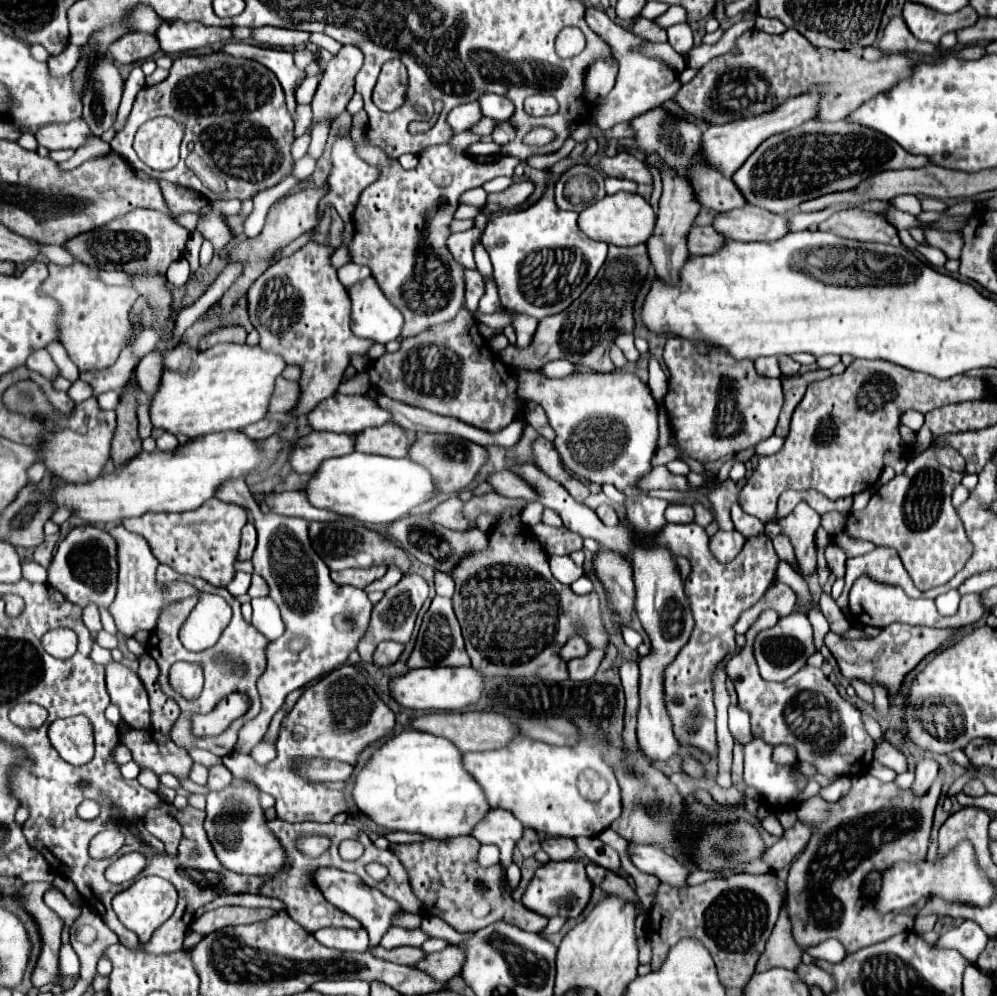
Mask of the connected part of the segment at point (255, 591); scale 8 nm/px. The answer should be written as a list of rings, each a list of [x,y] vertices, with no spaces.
[[[252,574],[252,586],[248,590],[248,596],[252,596],[252,598],[256,598],[256,596],[268,596],[268,584],[266,584],[266,580],[262,576]]]

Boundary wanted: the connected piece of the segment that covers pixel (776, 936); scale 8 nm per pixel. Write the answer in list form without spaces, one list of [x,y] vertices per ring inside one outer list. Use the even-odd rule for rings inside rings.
[[[782,908],[780,918],[768,938],[766,950],[756,964],[756,972],[766,972],[768,968],[774,966],[796,970],[800,964],[802,964],[802,950],[796,946],[796,942],[792,942],[792,934],[788,930],[788,918]]]

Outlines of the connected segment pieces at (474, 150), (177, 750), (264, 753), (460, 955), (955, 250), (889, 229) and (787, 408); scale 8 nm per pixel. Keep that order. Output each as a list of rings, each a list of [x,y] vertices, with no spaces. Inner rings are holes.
[[[482,140],[482,142],[478,142],[478,144],[472,144],[472,146],[467,149],[467,153],[471,156],[473,154],[474,156],[499,154],[500,146],[498,146],[498,144],[494,144],[494,142],[490,142],[490,140],[488,140],[488,142],[484,142],[484,140]]]
[[[128,730],[120,736],[120,742],[132,752],[132,760],[142,768],[150,768],[156,776],[172,774],[176,778],[186,778],[192,768],[192,760],[184,748],[176,746],[168,736],[156,730]]]
[[[260,742],[258,746],[254,746],[254,750],[250,752],[250,756],[258,762],[258,764],[268,764],[272,758],[276,758],[276,748],[272,744]]]
[[[450,944],[446,950],[428,954],[424,962],[420,962],[420,970],[432,974],[436,980],[450,980],[462,972],[462,966],[466,962],[466,952],[454,944]]]
[[[931,229],[925,232],[925,237],[927,244],[940,248],[948,258],[958,258],[962,252],[962,246],[964,246],[960,232]]]
[[[844,210],[830,216],[820,224],[820,230],[860,242],[884,242],[892,246],[900,244],[898,232],[892,224],[884,222],[880,214],[860,214],[860,210]]]
[[[836,364],[830,370],[814,370],[814,372],[806,372],[806,374],[798,374],[792,378],[782,378],[782,386],[784,386],[784,406],[780,412],[780,420],[776,426],[776,434],[778,436],[786,436],[788,434],[788,426],[790,426],[790,418],[794,408],[798,406],[798,402],[804,398],[804,392],[808,388],[810,382],[814,380],[822,380],[828,378],[832,374],[840,374],[844,372],[846,366],[844,364]]]

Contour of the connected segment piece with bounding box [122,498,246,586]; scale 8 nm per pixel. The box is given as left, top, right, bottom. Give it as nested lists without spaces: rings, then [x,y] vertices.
[[[218,498],[208,500],[204,506],[192,512],[168,514],[146,512],[138,518],[122,520],[122,526],[134,534],[140,534],[152,546],[152,554],[172,566],[178,574],[190,574],[204,578],[210,584],[226,586],[234,578],[234,564],[238,560],[240,530],[246,524],[246,510],[236,504],[226,504]]]

